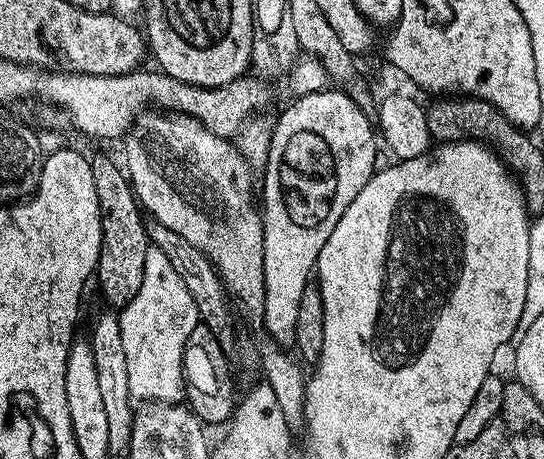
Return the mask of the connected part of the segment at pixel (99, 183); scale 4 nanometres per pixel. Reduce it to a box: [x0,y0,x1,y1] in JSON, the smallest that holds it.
[91,153,151,311]

